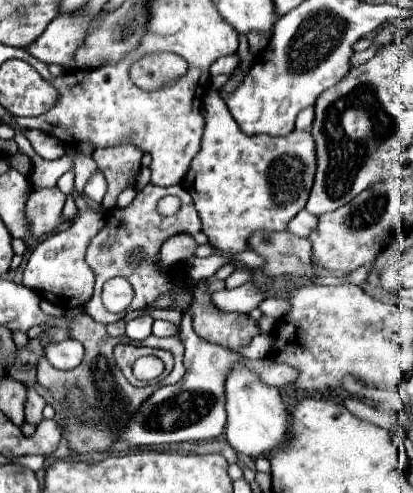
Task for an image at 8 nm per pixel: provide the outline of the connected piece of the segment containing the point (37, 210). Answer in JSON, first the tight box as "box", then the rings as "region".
{"box":[26,187,66,245],"region":[[[58,187],[50,189],[34,189],[30,193],[30,199],[26,203],[26,219],[28,227],[32,231],[30,237],[26,237],[26,245],[34,245],[42,235],[52,233],[56,227],[64,223],[64,209],[66,195]]]}

